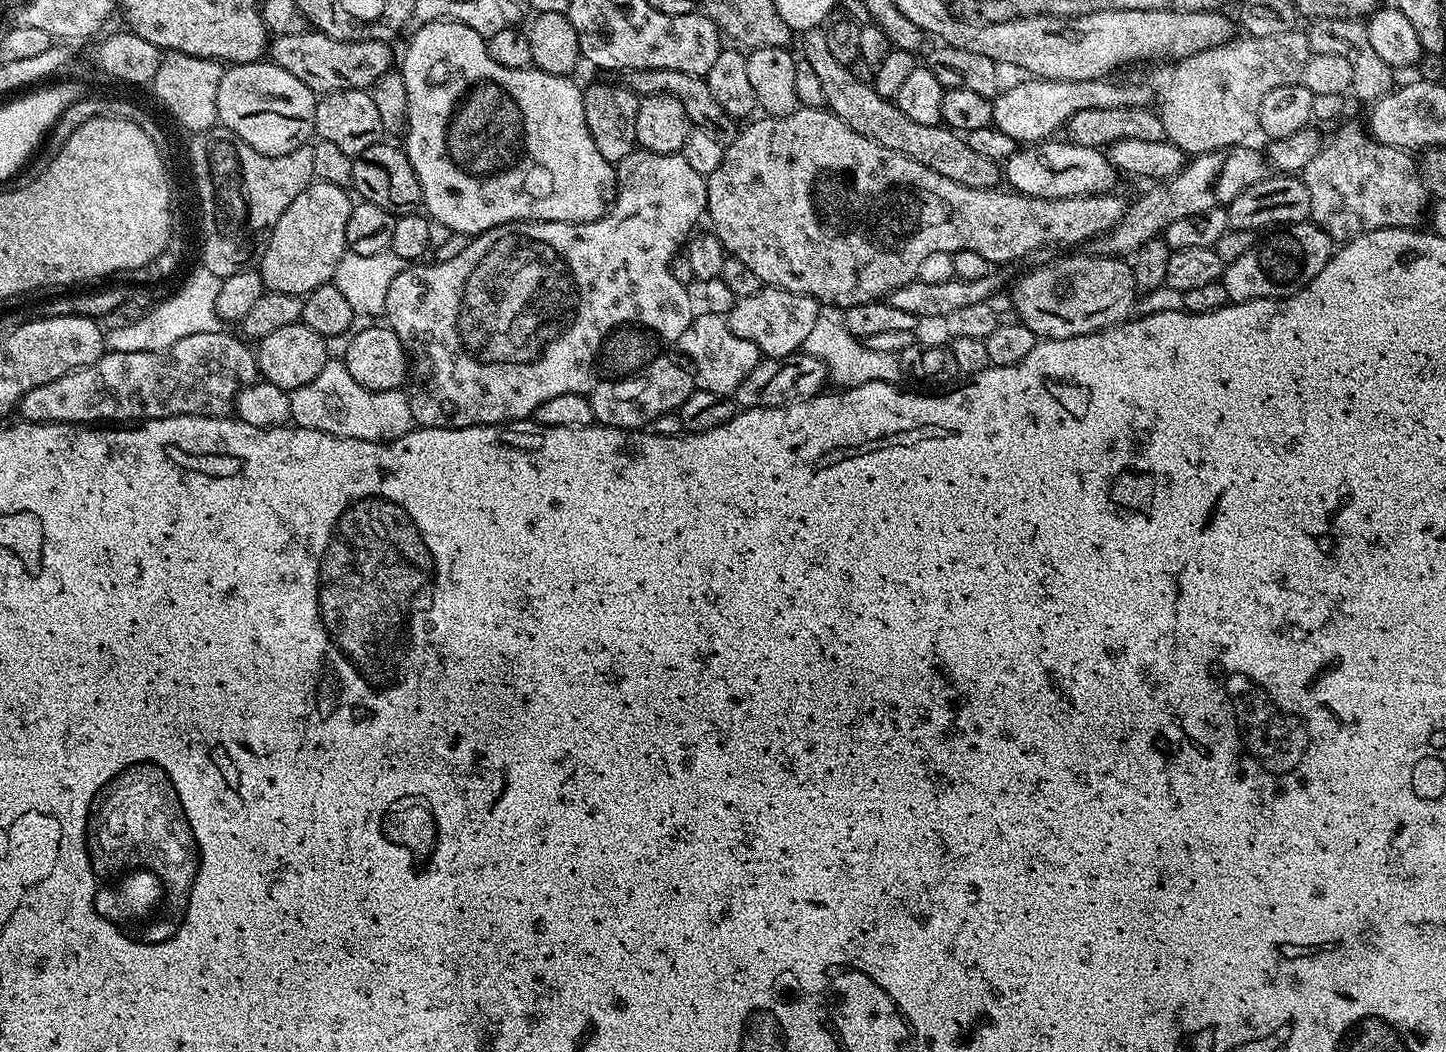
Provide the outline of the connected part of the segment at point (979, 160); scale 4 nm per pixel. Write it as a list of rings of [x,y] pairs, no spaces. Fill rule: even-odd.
[[[823,27],[805,31],[802,38],[802,58],[813,67],[814,74],[820,79],[827,111],[833,112],[838,119],[846,122],[846,126],[906,158],[914,158],[914,162],[922,162],[922,166],[930,166],[930,170],[938,170],[938,174],[962,186],[996,188],[1001,183],[1001,165],[977,154],[961,133],[952,131],[943,123],[926,126],[922,122],[914,122],[914,118],[906,118],[906,114],[902,114],[895,102],[879,96],[869,81],[867,84],[866,81],[859,80],[849,65],[838,62],[826,42],[826,31]]]

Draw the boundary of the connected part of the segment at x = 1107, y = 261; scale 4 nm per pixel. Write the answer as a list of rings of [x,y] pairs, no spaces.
[[[1060,256],[1049,264],[1040,264],[1028,272],[1012,288],[1012,304],[1016,307],[1019,323],[1025,324],[1037,337],[1049,340],[1065,340],[1085,336],[1122,324],[1133,315],[1138,304],[1138,293],[1131,263],[1115,256]]]

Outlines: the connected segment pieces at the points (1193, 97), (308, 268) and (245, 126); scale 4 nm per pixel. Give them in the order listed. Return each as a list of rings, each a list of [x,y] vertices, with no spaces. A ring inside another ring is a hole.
[[[1300,30],[1274,34],[1273,36],[1249,36],[1244,40],[1233,38],[1228,43],[1204,50],[1193,56],[1187,56],[1175,65],[1172,77],[1168,80],[1168,89],[1164,92],[1164,101],[1158,105],[1162,126],[1173,144],[1178,145],[1185,154],[1201,156],[1207,152],[1217,152],[1223,148],[1234,148],[1245,143],[1244,140],[1260,123],[1260,103],[1270,90],[1278,86],[1294,84],[1300,80],[1302,70],[1314,48]]]
[[[316,180],[309,188],[302,190],[290,206],[286,206],[286,214],[278,218],[272,231],[267,233],[262,255],[258,260],[258,271],[264,279],[265,289],[269,292],[294,294],[301,298],[318,290],[318,286],[333,283],[338,262],[342,262],[348,243],[346,242],[346,222],[350,222],[350,210],[354,200],[348,188],[340,188],[326,180]]]
[[[271,62],[233,64],[225,67],[222,82],[218,82],[218,120],[238,138],[242,138],[254,150],[267,156],[290,154],[290,150],[301,148],[313,139],[316,130],[316,102],[318,96],[307,88],[294,74],[282,70]]]

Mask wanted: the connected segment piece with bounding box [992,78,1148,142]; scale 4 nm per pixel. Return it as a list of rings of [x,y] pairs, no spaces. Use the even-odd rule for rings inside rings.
[[[1024,78],[1021,84],[1013,88],[1005,87],[995,97],[992,105],[992,124],[1001,128],[1017,142],[1040,142],[1063,129],[1071,118],[1076,106],[1121,106],[1124,108],[1144,108],[1147,105],[1148,92],[1144,88],[1127,88],[1124,84],[1111,84],[1111,79],[1081,80],[1076,83],[1052,82],[1047,85],[1048,100],[1040,100],[1041,81],[1036,78]]]

